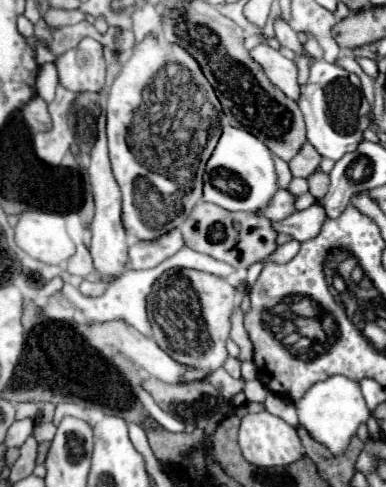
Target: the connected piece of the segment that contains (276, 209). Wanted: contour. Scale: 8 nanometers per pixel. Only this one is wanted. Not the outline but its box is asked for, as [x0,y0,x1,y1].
[258,191,294,221]

